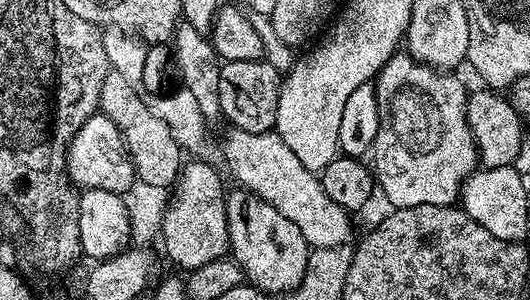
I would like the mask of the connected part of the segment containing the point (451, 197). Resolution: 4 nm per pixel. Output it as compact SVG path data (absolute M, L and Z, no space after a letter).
M408 53L393 54L377 75L375 86L379 101L379 133L373 142L371 170L380 194L382 191L389 198L390 208L411 205L454 206L458 202L462 185L478 170L477 146L467 125L467 90L453 75L456 74L418 63Z

